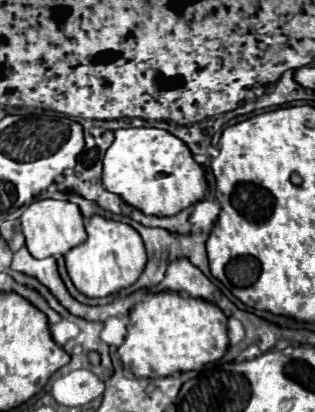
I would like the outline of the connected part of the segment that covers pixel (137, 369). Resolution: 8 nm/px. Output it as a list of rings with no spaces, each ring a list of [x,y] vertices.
[[[178,292],[150,294],[130,310],[128,334],[124,344],[118,348],[118,354],[124,368],[138,378],[202,370],[206,364],[224,356],[228,348],[226,322],[228,318],[224,312],[206,300]]]

